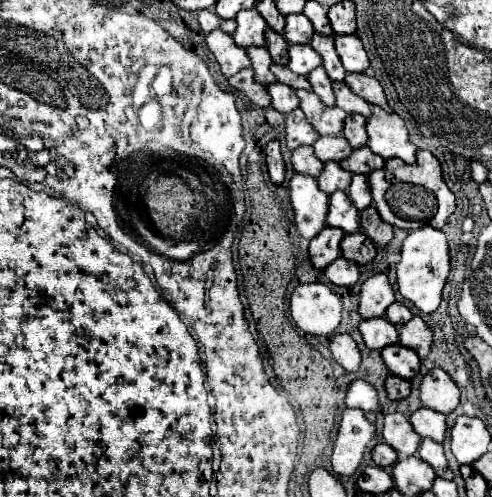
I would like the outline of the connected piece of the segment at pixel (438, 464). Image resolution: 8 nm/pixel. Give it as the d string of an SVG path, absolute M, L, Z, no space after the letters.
M422 439L422 449L418 447L418 457L422 457L422 461L426 461L434 473L442 479L452 479L452 471L448 467L448 461L446 461L446 455L444 455L444 449L440 443L436 441L428 441L428 439Z

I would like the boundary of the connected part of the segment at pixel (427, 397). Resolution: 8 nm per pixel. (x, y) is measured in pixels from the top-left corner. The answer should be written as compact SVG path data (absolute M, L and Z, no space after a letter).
M432 369L420 381L420 403L422 407L434 409L438 413L452 413L458 407L460 389L442 369Z

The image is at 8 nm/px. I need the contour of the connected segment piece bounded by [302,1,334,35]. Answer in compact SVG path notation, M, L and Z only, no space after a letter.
M308 1L308 3L304 5L304 11L302 11L302 13L310 19L312 27L316 29L316 33L334 35L332 27L330 27L330 21L328 21L328 17L326 17L326 9L324 9L322 5L318 5L318 1Z

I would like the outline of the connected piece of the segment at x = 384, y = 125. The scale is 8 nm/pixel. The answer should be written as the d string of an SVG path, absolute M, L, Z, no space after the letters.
M372 107L372 115L366 119L368 143L366 147L372 153L390 159L398 157L404 163L416 161L416 147L408 139L408 129L396 113L386 113L380 107Z

